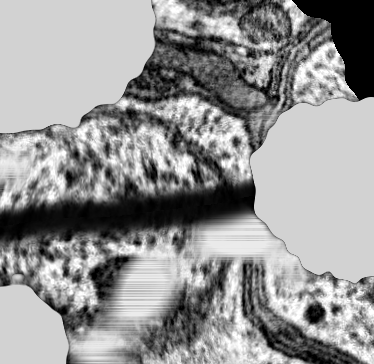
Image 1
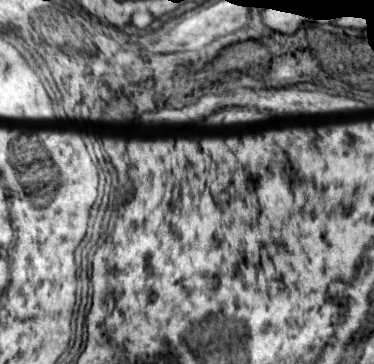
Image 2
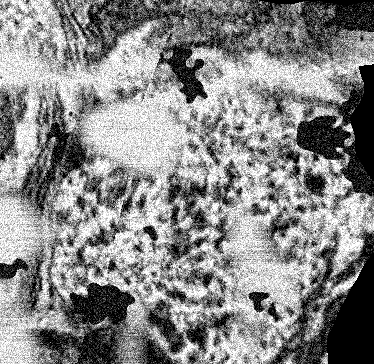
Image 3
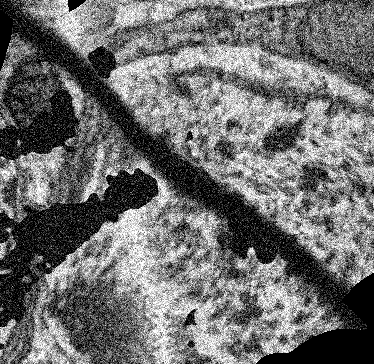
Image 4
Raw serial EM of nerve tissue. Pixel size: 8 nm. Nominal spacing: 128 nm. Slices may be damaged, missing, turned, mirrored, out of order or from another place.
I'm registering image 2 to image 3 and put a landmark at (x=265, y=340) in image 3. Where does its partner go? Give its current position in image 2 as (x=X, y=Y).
(x=323, y=338)

